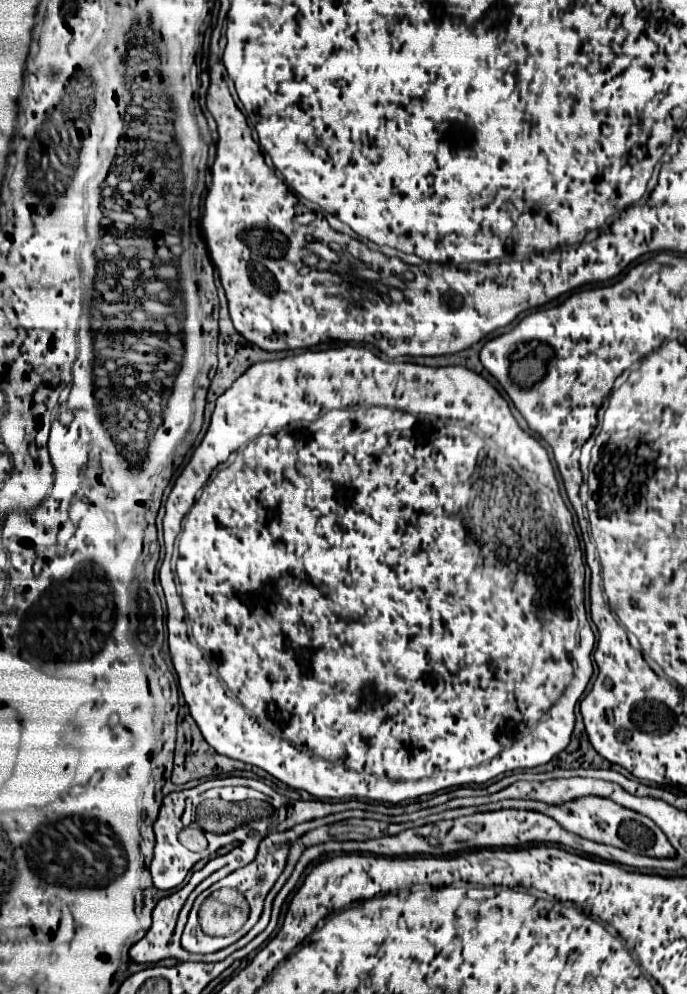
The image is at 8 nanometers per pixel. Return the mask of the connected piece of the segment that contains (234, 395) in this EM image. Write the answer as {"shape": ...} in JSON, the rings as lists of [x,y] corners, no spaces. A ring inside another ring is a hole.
{"shape":[[[345,345],[345,347],[337,347],[337,349],[325,349],[325,351],[305,351],[305,353],[299,353],[299,355],[291,355],[291,357],[285,357],[285,359],[279,359],[279,361],[263,361],[263,363],[255,363],[255,365],[253,365],[253,367],[249,367],[249,369],[247,369],[247,371],[245,371],[245,373],[243,373],[243,375],[241,375],[241,377],[239,377],[239,379],[237,379],[237,381],[235,381],[235,383],[233,383],[233,385],[231,385],[231,387],[229,387],[229,389],[227,389],[227,391],[225,391],[225,393],[223,393],[223,395],[221,395],[221,397],[219,397],[219,399],[217,399],[217,405],[215,405],[215,411],[213,411],[213,417],[211,417],[211,425],[209,425],[209,429],[207,429],[207,433],[205,433],[205,437],[203,437],[203,441],[201,441],[201,445],[199,445],[199,447],[197,447],[197,449],[195,449],[195,451],[193,451],[193,455],[191,455],[191,461],[189,461],[189,463],[187,463],[187,467],[185,467],[185,469],[183,469],[183,471],[181,471],[181,475],[179,475],[179,477],[177,477],[177,481],[175,481],[175,485],[173,485],[173,491],[171,491],[171,493],[169,493],[169,499],[167,499],[167,503],[166,503],[166,505],[165,505],[165,507],[166,507],[166,511],[165,511],[165,516],[164,516],[164,518],[163,518],[163,530],[164,530],[164,534],[163,534],[163,535],[164,535],[164,545],[165,545],[165,558],[164,558],[164,560],[163,560],[163,563],[162,563],[162,566],[161,566],[161,568],[160,568],[160,570],[159,570],[159,581],[160,581],[160,584],[161,584],[161,587],[162,587],[162,589],[163,589],[163,592],[164,592],[164,596],[165,596],[165,600],[166,600],[166,605],[167,605],[167,629],[169,629],[169,649],[171,649],[171,659],[173,659],[173,667],[175,667],[175,671],[177,671],[177,679],[179,679],[179,689],[181,689],[181,693],[183,693],[183,697],[185,697],[185,703],[187,703],[187,705],[189,705],[189,713],[191,713],[191,717],[193,717],[193,719],[195,719],[195,723],[197,723],[197,725],[199,725],[199,729],[201,729],[201,733],[203,733],[203,737],[205,737],[205,741],[207,741],[207,743],[209,743],[209,745],[211,745],[211,747],[213,747],[213,749],[215,749],[215,751],[217,751],[217,753],[221,753],[221,755],[227,755],[227,757],[231,757],[231,759],[237,759],[237,761],[243,761],[243,763],[249,763],[249,765],[257,765],[257,767],[261,767],[261,769],[265,769],[265,771],[267,771],[267,773],[271,773],[271,775],[273,775],[273,777],[277,777],[277,779],[279,779],[279,781],[283,781],[283,783],[285,783],[285,785],[289,785],[289,787],[293,787],[293,789],[305,789],[305,791],[307,791],[307,793],[311,793],[311,795],[313,795],[313,797],[317,797],[317,799],[335,799],[335,801],[339,801],[339,799],[353,799],[353,797],[355,797],[355,799],[360,799],[360,800],[363,800],[363,801],[370,801],[370,802],[381,802],[381,803],[401,803],[401,801],[407,801],[407,799],[417,799],[417,797],[421,797],[421,795],[427,795],[427,793],[437,793],[437,791],[443,791],[443,789],[451,789],[451,787],[461,787],[461,785],[469,785],[469,783],[475,783],[475,785],[483,785],[483,783],[487,783],[487,781],[491,781],[491,779],[495,779],[495,777],[497,777],[497,775],[501,775],[501,773],[509,773],[509,771],[515,771],[515,769],[533,769],[533,767],[537,767],[537,765],[545,765],[545,763],[549,763],[549,761],[551,761],[551,759],[553,759],[553,757],[555,757],[555,755],[559,755],[559,753],[561,753],[561,751],[563,751],[563,749],[565,749],[565,747],[567,747],[567,745],[569,745],[569,739],[571,739],[571,733],[573,733],[573,727],[575,727],[575,705],[577,705],[577,701],[579,701],[579,697],[581,697],[581,695],[583,695],[583,692],[584,692],[584,691],[585,691],[585,689],[586,689],[586,687],[587,687],[587,683],[589,683],[589,679],[591,679],[591,675],[593,675],[593,671],[594,671],[594,670],[593,670],[593,665],[592,665],[592,660],[591,660],[591,654],[592,654],[592,651],[593,651],[593,649],[594,649],[594,644],[595,644],[595,638],[594,638],[594,634],[593,634],[593,631],[592,631],[592,629],[591,629],[591,626],[590,626],[590,623],[589,623],[589,621],[587,621],[587,620],[588,620],[588,619],[587,619],[587,613],[586,613],[586,610],[585,610],[585,605],[584,605],[584,581],[585,581],[585,565],[584,565],[584,560],[583,560],[583,555],[584,555],[584,553],[583,553],[583,550],[582,550],[582,549],[581,549],[581,545],[580,545],[580,540],[579,540],[579,538],[578,538],[578,535],[577,535],[577,533],[576,533],[576,531],[575,531],[575,529],[574,529],[574,525],[573,525],[573,516],[572,516],[572,514],[571,514],[571,512],[570,512],[570,511],[569,511],[569,509],[568,509],[568,508],[567,508],[567,506],[566,506],[566,504],[565,504],[565,502],[564,502],[564,500],[563,500],[563,498],[562,498],[562,496],[561,496],[561,494],[560,494],[560,489],[559,489],[559,484],[558,484],[558,481],[557,481],[557,479],[555,479],[555,471],[553,471],[553,465],[551,465],[551,461],[549,461],[549,455],[547,455],[547,451],[545,451],[545,447],[543,447],[543,445],[541,445],[541,443],[539,443],[539,441],[537,441],[537,439],[535,439],[535,437],[533,437],[533,435],[531,435],[531,433],[529,433],[529,431],[523,431],[523,429],[521,429],[521,427],[519,427],[519,425],[517,425],[517,421],[515,421],[515,417],[513,417],[513,415],[511,415],[511,411],[509,411],[509,407],[507,407],[507,401],[505,401],[505,399],[503,399],[503,397],[501,397],[501,395],[499,395],[499,391],[497,391],[497,389],[495,389],[495,387],[493,387],[493,385],[491,385],[491,383],[489,383],[489,381],[487,381],[487,379],[483,379],[483,377],[481,377],[481,375],[477,375],[477,373],[473,373],[473,371],[469,371],[469,369],[465,369],[465,367],[423,367],[423,365],[415,365],[415,363],[401,363],[401,361],[391,361],[391,359],[383,359],[383,357],[379,357],[379,355],[377,355],[377,353],[375,353],[375,351],[371,351],[371,349],[367,349],[367,347],[363,347],[363,345]],[[229,455],[233,455],[233,463],[229,463],[229,467],[223,467],[223,465],[221,465],[221,463],[225,463],[225,459],[229,459]],[[175,541],[179,541],[179,542],[178,542],[178,547],[179,547],[179,553],[180,553],[180,555],[179,555],[179,559],[178,559],[178,561],[177,561],[177,564],[176,564],[176,566],[175,566],[175,567],[172,567],[172,563],[171,563],[171,558],[172,558],[172,554],[173,554],[173,550],[174,550],[174,547],[175,547]]]}

